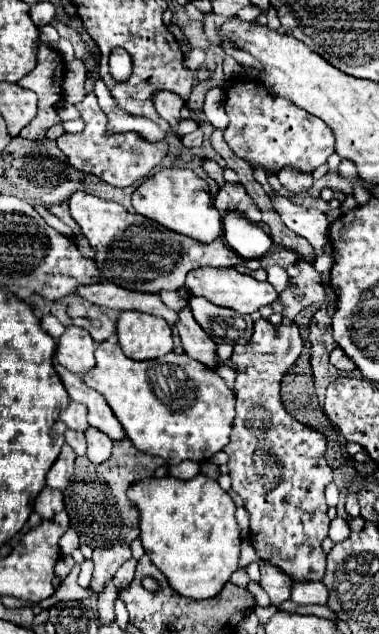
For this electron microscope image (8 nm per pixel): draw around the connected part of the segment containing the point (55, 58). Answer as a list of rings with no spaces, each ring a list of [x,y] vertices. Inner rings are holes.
[[[39,42],[37,66],[17,82],[21,88],[33,90],[39,98],[37,118],[33,118],[31,124],[23,128],[23,132],[19,134],[21,138],[43,140],[47,130],[53,124],[61,122],[61,118],[57,118],[55,106],[63,100],[63,76],[65,64],[61,60],[61,54],[55,48]]]

